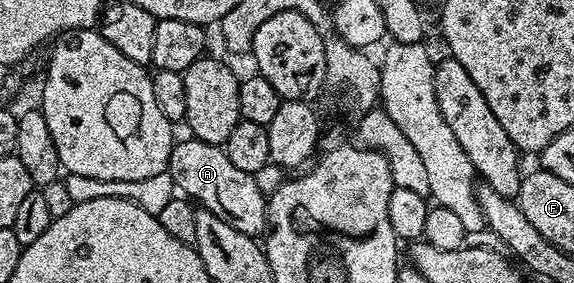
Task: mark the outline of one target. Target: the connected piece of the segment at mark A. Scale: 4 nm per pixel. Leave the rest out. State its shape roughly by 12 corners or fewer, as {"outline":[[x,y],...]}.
{"outline":[[218,144],[171,149],[176,189],[258,237],[268,197]]}

